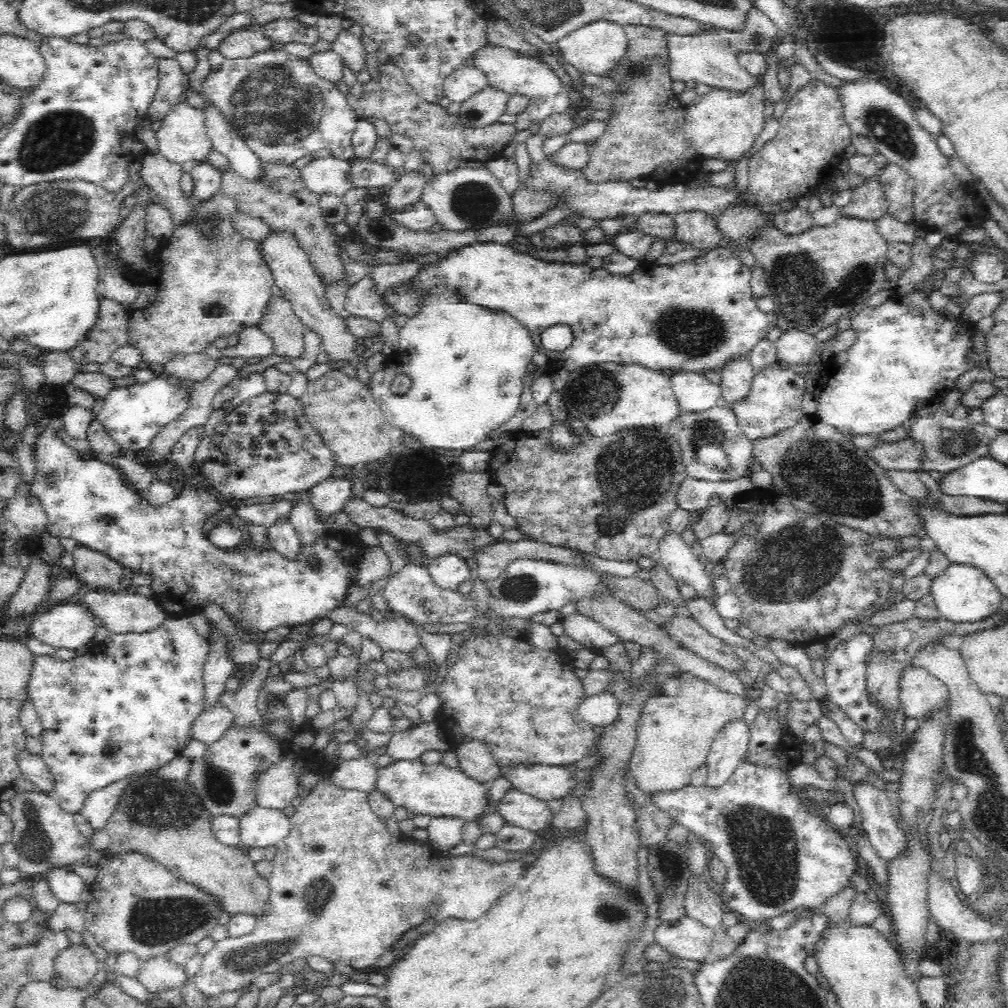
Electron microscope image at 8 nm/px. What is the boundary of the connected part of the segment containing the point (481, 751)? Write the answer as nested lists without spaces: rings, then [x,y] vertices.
[[[470,741],[455,749],[459,767],[468,777],[476,781],[491,784],[502,776],[501,768],[496,764],[489,745],[482,741]]]

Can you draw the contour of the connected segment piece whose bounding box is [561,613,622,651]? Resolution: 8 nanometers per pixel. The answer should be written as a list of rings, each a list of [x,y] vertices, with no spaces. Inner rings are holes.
[[[574,613],[562,618],[565,634],[570,638],[583,643],[593,650],[603,650],[613,644],[620,644],[622,640],[613,632],[606,630],[602,625],[586,619],[586,616],[580,613]]]

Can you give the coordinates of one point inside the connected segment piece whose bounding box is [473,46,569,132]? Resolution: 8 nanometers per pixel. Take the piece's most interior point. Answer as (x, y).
(506, 69)

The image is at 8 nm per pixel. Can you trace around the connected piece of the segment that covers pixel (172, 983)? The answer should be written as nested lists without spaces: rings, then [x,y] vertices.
[[[156,955],[143,962],[136,977],[154,993],[180,988],[188,979],[183,965],[168,961],[166,955]]]

